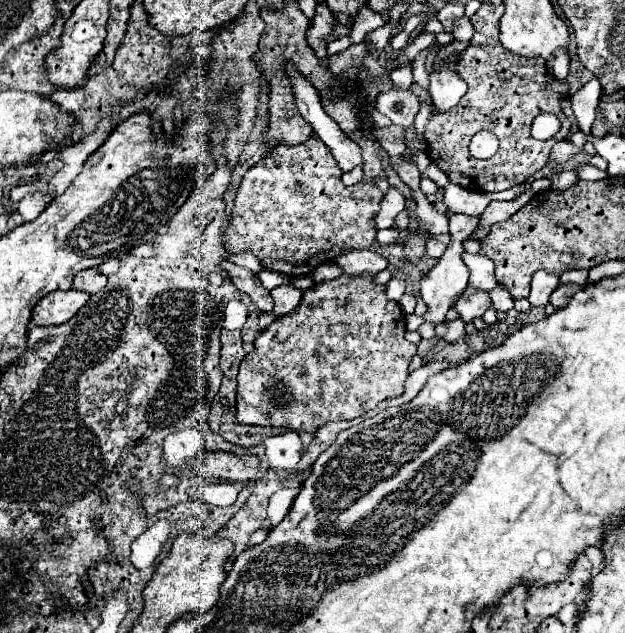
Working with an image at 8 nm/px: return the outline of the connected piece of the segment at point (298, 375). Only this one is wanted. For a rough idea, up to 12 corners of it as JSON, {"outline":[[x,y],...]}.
{"outline":[[373,276],[303,292],[237,374],[237,424],[317,432],[403,394]]}

